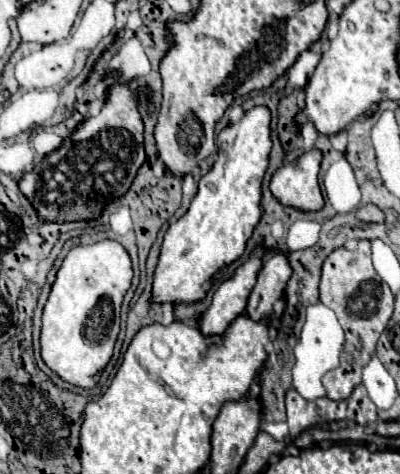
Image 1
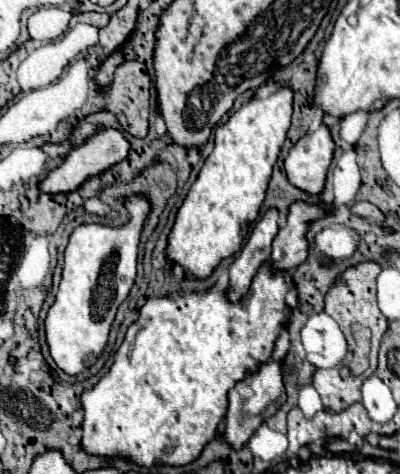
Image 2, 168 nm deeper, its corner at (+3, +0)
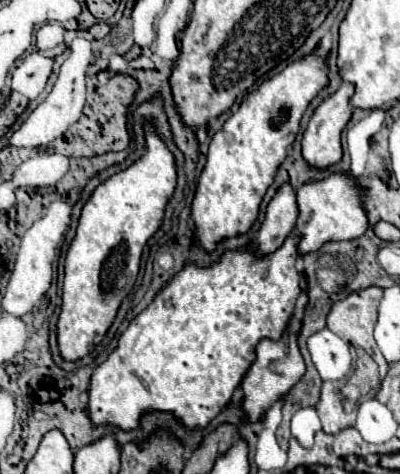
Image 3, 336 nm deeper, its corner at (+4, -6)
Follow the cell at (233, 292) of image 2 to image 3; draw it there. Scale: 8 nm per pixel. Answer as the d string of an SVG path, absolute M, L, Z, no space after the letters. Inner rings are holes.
M291 184L279 186L271 202L267 204L267 214L257 234L253 252L255 254L269 254L275 252L285 238L291 234L299 216L299 208L295 202L295 190Z

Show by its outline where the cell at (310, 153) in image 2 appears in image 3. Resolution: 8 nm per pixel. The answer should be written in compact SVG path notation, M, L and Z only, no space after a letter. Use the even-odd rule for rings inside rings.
M343 82L341 88L333 96L329 96L327 100L323 100L321 106L315 110L315 114L311 116L309 126L303 134L303 142L301 142L303 158L309 164L313 164L317 168L327 168L327 166L341 160L341 132L353 116L353 106L349 104L353 92L355 92L355 86L351 86L349 82Z

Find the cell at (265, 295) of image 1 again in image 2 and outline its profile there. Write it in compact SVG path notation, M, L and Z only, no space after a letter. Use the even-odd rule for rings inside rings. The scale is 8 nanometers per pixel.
M294 202L290 206L286 226L278 230L272 242L272 254L270 254L272 270L288 272L306 260L308 256L306 230L310 222L322 218L324 214L326 212L320 206L310 206L304 202Z

